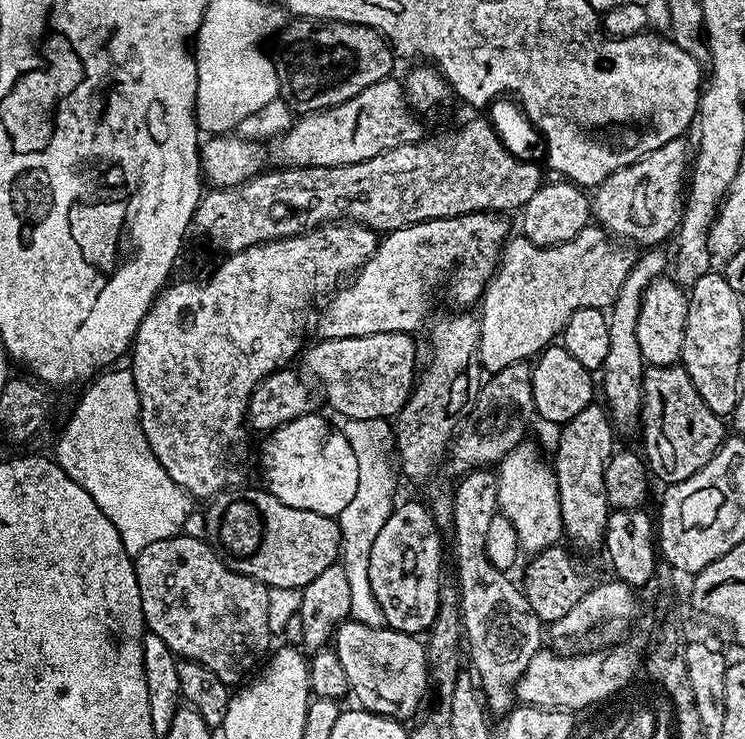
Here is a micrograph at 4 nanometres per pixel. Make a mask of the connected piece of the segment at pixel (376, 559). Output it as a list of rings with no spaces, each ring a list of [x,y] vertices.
[[[412,500],[409,504],[397,503],[392,513],[386,518],[386,524],[378,533],[370,553],[370,590],[374,590],[374,598],[380,607],[383,623],[399,632],[413,634],[427,633],[434,618],[438,614],[440,605],[440,536],[441,529],[436,527],[431,511],[424,508],[418,501]]]

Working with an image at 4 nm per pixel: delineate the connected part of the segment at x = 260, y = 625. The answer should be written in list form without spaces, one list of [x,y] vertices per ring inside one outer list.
[[[188,535],[171,536],[162,542],[153,542],[134,557],[144,622],[147,631],[158,634],[158,638],[162,638],[162,642],[166,642],[166,646],[170,646],[170,650],[175,652],[177,657],[198,662],[206,666],[210,674],[218,674],[224,684],[236,686],[252,667],[255,669],[261,663],[262,657],[269,651],[270,592],[255,578],[246,578],[226,567],[217,549],[213,548],[207,539],[200,537],[199,540],[196,536]]]

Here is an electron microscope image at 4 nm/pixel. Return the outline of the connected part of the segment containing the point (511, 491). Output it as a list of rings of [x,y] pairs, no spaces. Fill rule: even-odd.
[[[528,443],[517,444],[515,450],[500,461],[496,502],[502,515],[514,526],[521,549],[525,553],[535,554],[543,548],[559,545],[564,536],[564,527],[558,502],[556,473],[540,461],[535,446]]]

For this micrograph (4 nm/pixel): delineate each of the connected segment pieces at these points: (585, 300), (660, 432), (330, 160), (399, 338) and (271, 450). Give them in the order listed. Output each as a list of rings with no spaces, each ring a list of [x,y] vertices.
[[[599,226],[583,228],[572,240],[549,248],[530,242],[523,234],[513,235],[478,305],[483,371],[491,374],[539,356],[563,333],[574,310],[611,309],[632,269],[631,250]]]
[[[671,364],[670,366],[648,366],[644,369],[644,405],[640,411],[640,423],[642,433],[644,432],[644,452],[646,463],[650,469],[651,475],[660,480],[664,480],[665,485],[677,484],[690,474],[698,474],[710,458],[720,448],[726,439],[724,432],[725,421],[706,402],[702,402],[702,394],[694,390],[694,382],[690,382],[690,374],[680,364]]]
[[[394,79],[374,82],[348,101],[293,119],[292,125],[271,141],[275,163],[294,168],[333,168],[366,162],[399,144],[415,144],[425,135],[421,117],[404,97],[401,81]]]
[[[386,331],[379,332],[378,334],[372,335],[362,335],[358,338],[338,338],[338,339],[326,339],[315,341],[315,345],[311,347],[309,345],[302,356],[302,361],[307,369],[305,371],[311,375],[311,377],[320,385],[323,397],[326,396],[327,402],[340,414],[343,419],[346,420],[366,420],[366,419],[378,419],[385,418],[387,420],[393,419],[397,413],[400,412],[402,406],[408,401],[408,396],[415,387],[415,377],[416,377],[416,365],[414,362],[416,360],[416,344],[414,342],[415,337],[411,333],[407,332],[396,332],[396,331]]]
[[[316,415],[294,418],[263,437],[264,445],[260,448],[260,464],[264,467],[263,483],[267,491],[272,492],[278,502],[286,502],[286,506],[294,506],[298,510],[314,510],[314,514],[336,518],[354,499],[358,485],[358,461],[341,429],[336,426],[331,428],[322,417]]]

